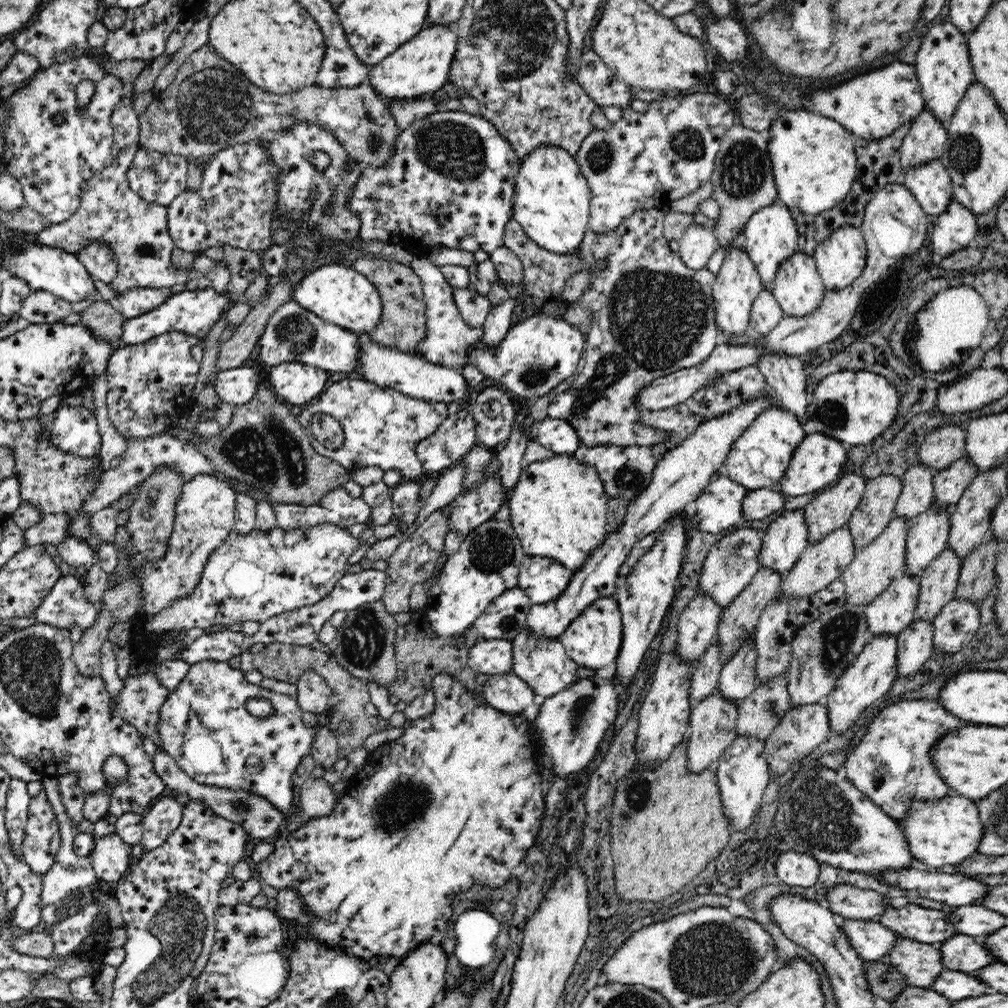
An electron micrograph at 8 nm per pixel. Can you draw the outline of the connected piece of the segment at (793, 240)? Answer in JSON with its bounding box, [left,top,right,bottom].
[742,203,799,290]

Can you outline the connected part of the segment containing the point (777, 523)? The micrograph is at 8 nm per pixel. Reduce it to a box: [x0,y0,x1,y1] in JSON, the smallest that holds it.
[758,509,808,574]

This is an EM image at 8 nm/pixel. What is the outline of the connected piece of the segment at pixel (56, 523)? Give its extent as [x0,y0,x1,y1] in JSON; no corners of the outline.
[22,514,68,548]

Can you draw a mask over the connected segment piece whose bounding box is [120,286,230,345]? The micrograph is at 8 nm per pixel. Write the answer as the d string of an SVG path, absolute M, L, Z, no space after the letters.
M191 287L183 292L174 293L167 298L158 308L150 310L146 314L141 314L133 319L127 319L123 324L121 344L132 345L144 342L149 338L156 338L161 334L171 332L181 332L192 334L203 339L210 328L220 320L222 312L228 308L230 299L224 293L216 293L213 287L204 290L193 290Z

